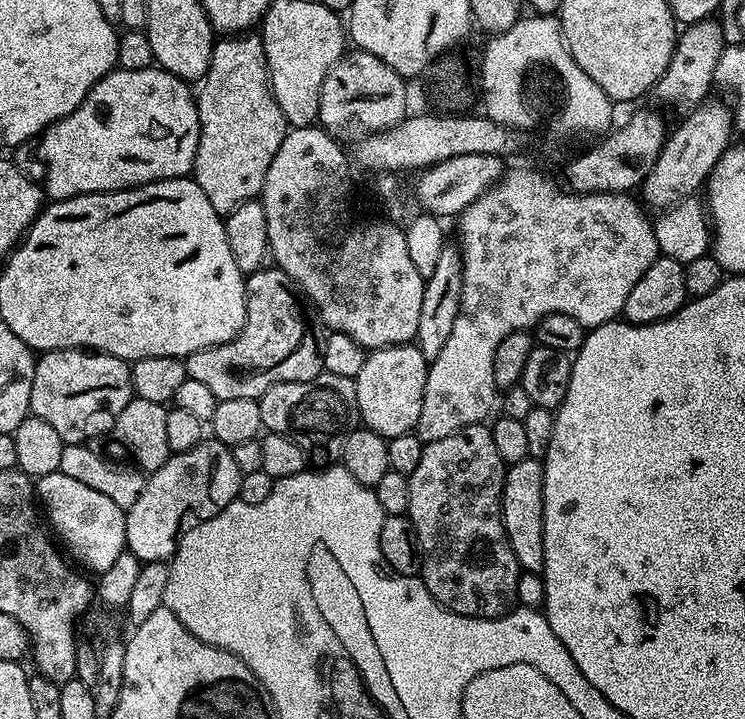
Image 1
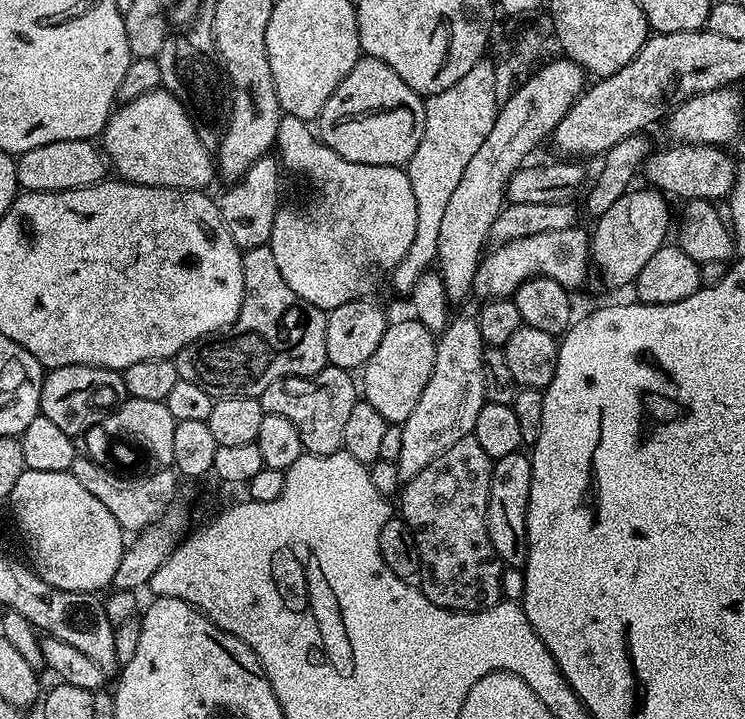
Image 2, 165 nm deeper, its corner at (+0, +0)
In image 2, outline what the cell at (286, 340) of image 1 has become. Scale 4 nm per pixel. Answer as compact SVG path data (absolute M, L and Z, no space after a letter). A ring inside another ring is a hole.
M268 244L247 249L243 257L244 297L236 320L223 331L212 332L190 342L174 358L180 378L186 382L194 382L194 386L202 386L202 390L206 390L206 394L213 398L225 396L259 398L262 390L266 390L270 382L278 382L278 378L313 376L329 367L326 354L328 312L306 302L306 298L298 298L298 294L294 294L294 290L286 286L286 278L278 274L278 262L274 262L274 254Z

